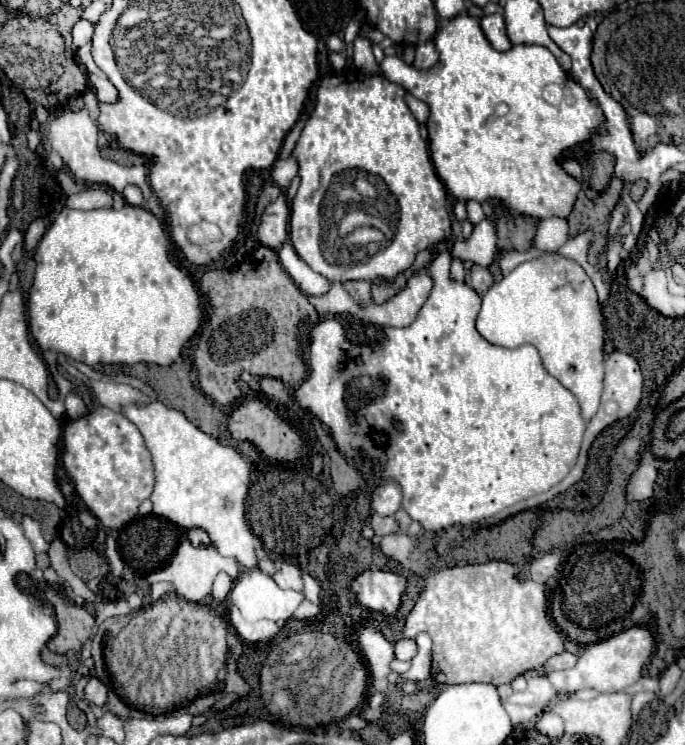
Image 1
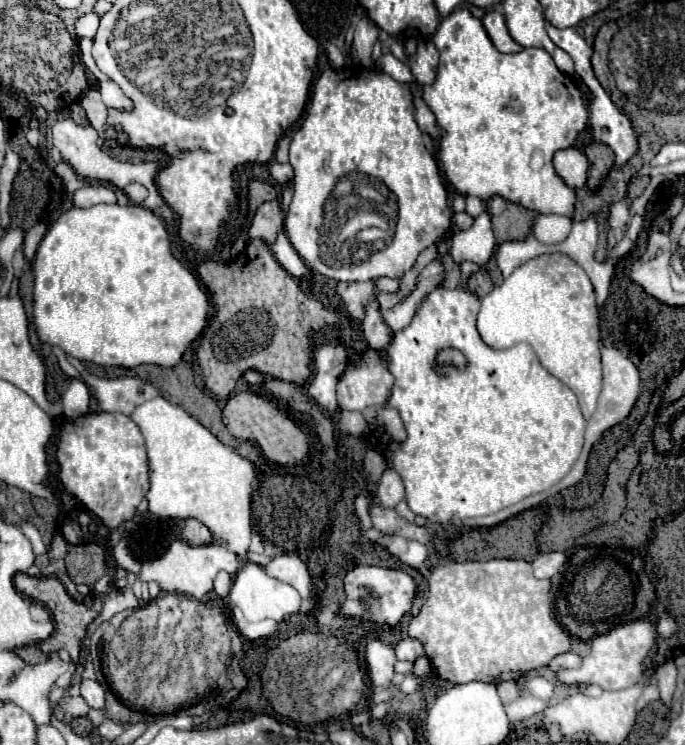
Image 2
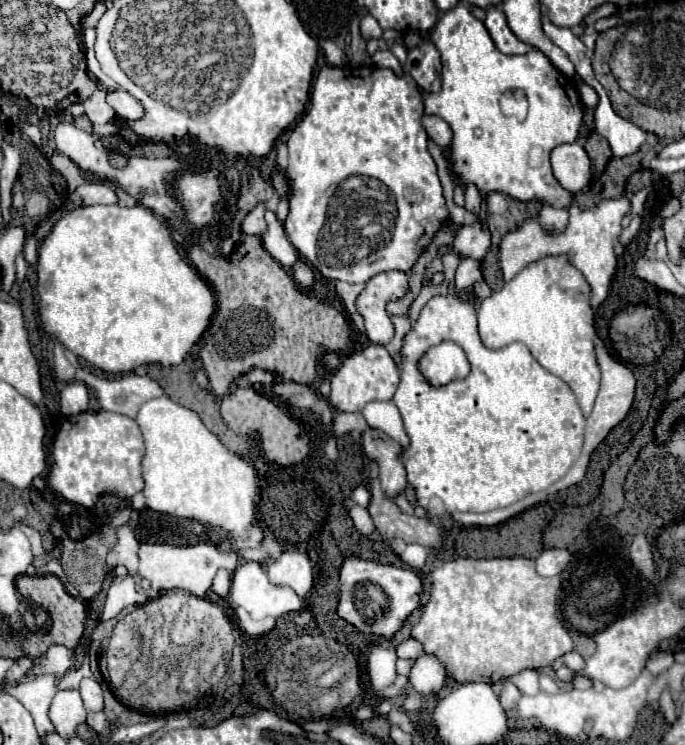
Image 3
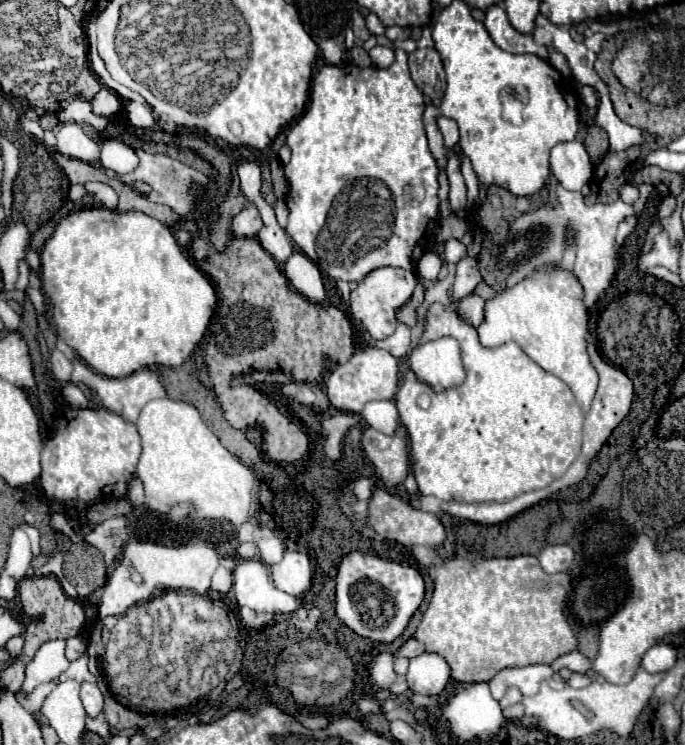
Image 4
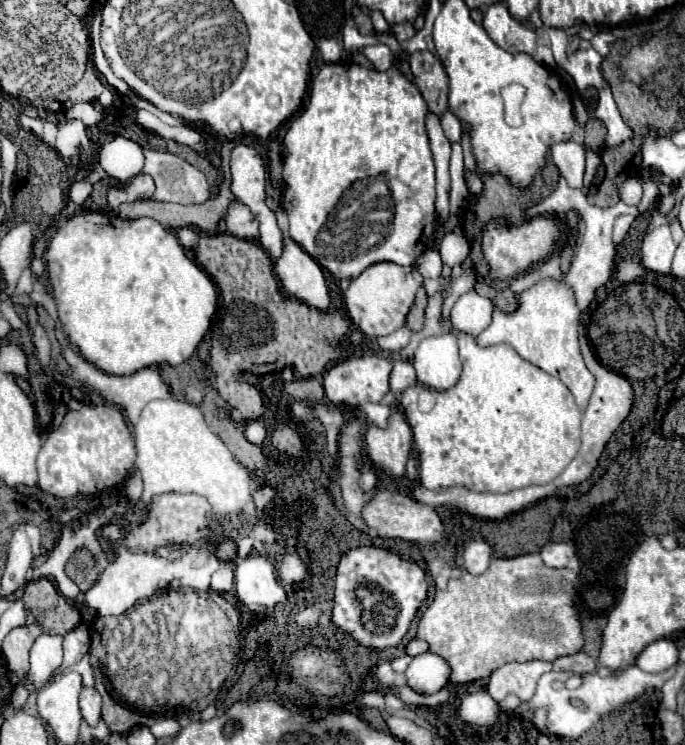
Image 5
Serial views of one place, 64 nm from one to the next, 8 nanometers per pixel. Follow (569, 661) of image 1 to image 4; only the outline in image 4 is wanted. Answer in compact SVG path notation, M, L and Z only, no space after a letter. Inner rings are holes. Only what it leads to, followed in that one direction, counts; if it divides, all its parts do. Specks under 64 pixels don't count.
M574 650L574 652L568 652L568 654L560 656L560 658L552 664L552 670L554 670L554 672L558 672L560 668L570 668L572 672L588 674L588 672L590 672L590 660L588 660L584 654L580 654L578 650Z

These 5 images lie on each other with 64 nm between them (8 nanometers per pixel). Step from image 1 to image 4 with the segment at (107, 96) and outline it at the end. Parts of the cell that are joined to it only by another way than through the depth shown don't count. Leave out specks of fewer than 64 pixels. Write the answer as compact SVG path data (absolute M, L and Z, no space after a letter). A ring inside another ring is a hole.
M122 100L120 108L122 108L122 112L126 112L128 120L130 120L136 128L144 128L144 130L146 130L146 128L150 128L150 126L154 124L152 112L150 112L144 104L140 104L140 102L136 102L136 100Z

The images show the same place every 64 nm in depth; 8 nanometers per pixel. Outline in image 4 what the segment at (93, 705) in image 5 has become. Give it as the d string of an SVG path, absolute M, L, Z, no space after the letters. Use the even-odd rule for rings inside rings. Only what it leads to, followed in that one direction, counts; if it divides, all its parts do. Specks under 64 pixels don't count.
M82 682L80 698L84 702L84 708L86 708L88 716L98 716L102 712L102 692L100 692L98 684Z

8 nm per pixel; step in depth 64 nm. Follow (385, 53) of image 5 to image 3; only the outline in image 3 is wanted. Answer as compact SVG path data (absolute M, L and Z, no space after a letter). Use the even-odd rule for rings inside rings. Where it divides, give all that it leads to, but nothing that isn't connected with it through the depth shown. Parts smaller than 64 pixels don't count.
M378 50L374 56L372 56L372 62L378 66L378 68L390 68L396 72L396 76L404 76L404 71L400 62L394 58L394 54L390 50Z

